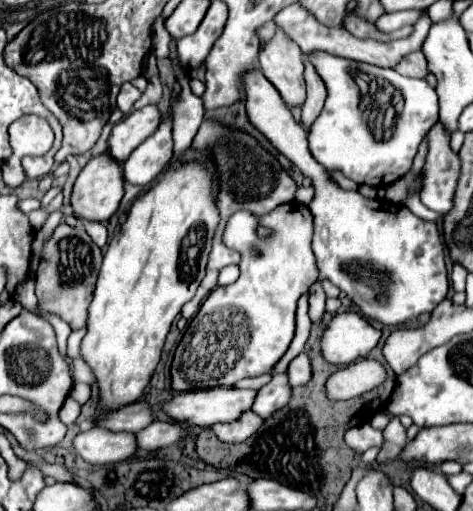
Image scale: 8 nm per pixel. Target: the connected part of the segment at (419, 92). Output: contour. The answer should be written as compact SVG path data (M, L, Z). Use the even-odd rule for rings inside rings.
M312 51L306 55L308 61L316 67L316 73L326 85L326 105L320 113L320 117L314 121L310 133L308 133L308 145L312 157L328 171L340 171L344 177L356 181L358 185L370 183L370 185L388 185L404 177L408 173L418 147L428 133L428 129L438 121L438 95L436 91L424 81L424 79L410 79L394 69L382 69L376 65L350 61L344 57L336 57L324 51ZM356 71L364 71L368 75L382 77L390 81L404 97L404 109L394 121L394 131L390 139L374 139L368 123L362 119L360 111L360 93L358 85L354 81Z

